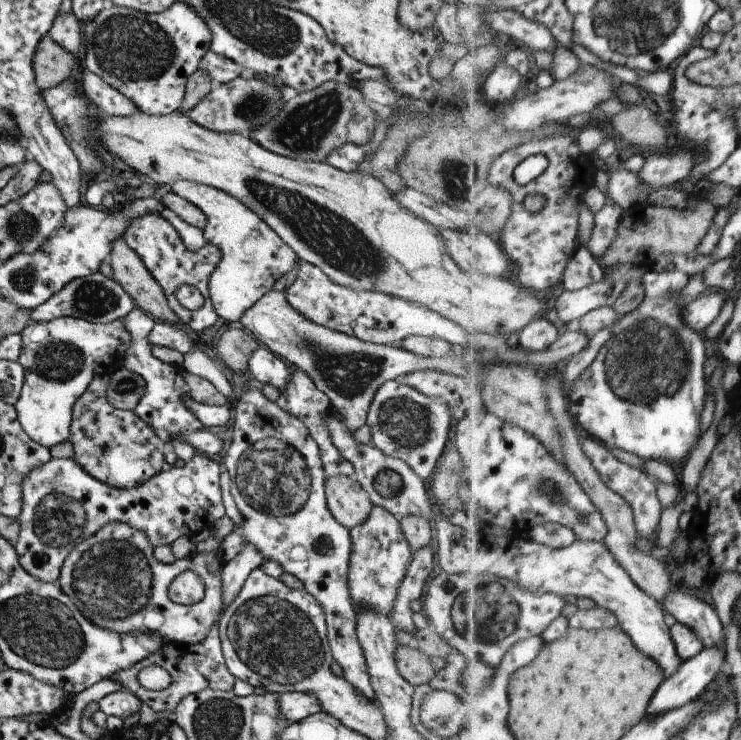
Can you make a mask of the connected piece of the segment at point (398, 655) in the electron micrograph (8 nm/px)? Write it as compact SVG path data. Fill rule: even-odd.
M397 646L395 650L395 665L398 672L413 687L426 684L436 674L428 656L415 646Z

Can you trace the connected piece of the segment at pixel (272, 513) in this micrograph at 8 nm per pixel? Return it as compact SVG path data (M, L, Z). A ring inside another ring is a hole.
M248 390L244 396L237 396L238 404L236 409L232 412L236 415L234 420L234 434L232 436L232 443L228 446L226 450L226 456L224 456L224 466L231 476L231 493L236 501L237 507L243 514L243 524L235 528L234 532L240 534L246 543L253 544L259 553L263 554L264 559L276 561L284 571L294 574L302 584L304 584L304 589L309 592L316 600L320 603L325 614L325 621L327 624L327 640L329 642L329 647L331 648L331 653L336 662L342 667L344 671L344 678L348 681L356 690L359 690L365 697L372 699L375 703L375 692L371 687L369 674L367 671L367 664L364 653L362 652L361 644L359 643L357 637L357 618L356 610L351 599L351 594L349 591L349 560L351 553L351 536L349 529L342 526L335 518L334 515L329 511L326 497L325 497L325 470L323 467L323 462L321 461L320 449L318 444L312 435L309 433L306 425L295 416L288 414L285 410L282 410L276 402L271 402L262 394L259 390Z

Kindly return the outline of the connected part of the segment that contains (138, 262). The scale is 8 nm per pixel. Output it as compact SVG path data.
M123 238L113 243L112 248L108 261L112 267L113 279L131 296L135 306L154 316L157 321L175 324L179 320L178 315L170 308L162 287L154 280L142 259L124 242Z

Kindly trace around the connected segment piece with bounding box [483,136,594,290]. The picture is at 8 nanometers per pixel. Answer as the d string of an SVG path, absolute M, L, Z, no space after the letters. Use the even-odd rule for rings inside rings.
M561 136L528 142L495 156L491 170L483 183L508 189L514 197L513 213L500 234L502 245L511 256L511 260L520 265L518 279L520 283L534 290L548 290L562 283L573 256L578 250L578 230L580 230L580 204L585 202L586 192L590 188L576 188L584 178L592 178L592 160L590 168L584 168L579 138ZM544 154L550 160L550 167L537 179L527 185L518 184L514 178L516 168L530 156ZM532 194L542 194L546 204L539 212L530 212L524 200Z

